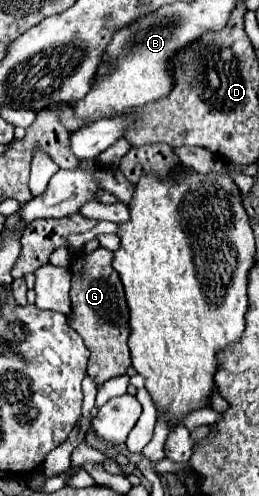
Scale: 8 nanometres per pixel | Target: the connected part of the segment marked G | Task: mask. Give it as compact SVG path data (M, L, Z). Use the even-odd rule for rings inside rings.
M98 248L92 254L78 254L72 262L72 328L82 336L90 350L88 374L96 384L104 384L114 376L126 374L130 366L128 352L128 304L118 272L112 268L114 254L106 248Z

